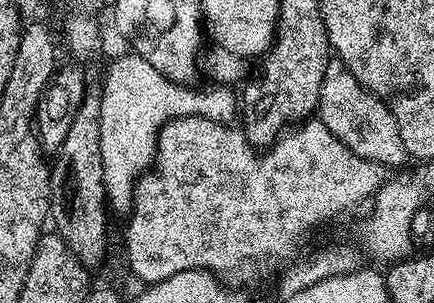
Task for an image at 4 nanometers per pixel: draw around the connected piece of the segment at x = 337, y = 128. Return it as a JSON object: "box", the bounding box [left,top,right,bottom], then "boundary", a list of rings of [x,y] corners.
{"box":[316,60,408,165],"boundary":[[[331,60],[326,78],[320,91],[320,99],[316,110],[317,116],[356,155],[374,161],[377,165],[402,165],[408,161],[404,147],[404,139],[400,139],[400,127],[396,127],[396,119],[386,102],[374,93],[369,93],[352,75],[341,61]]]}

